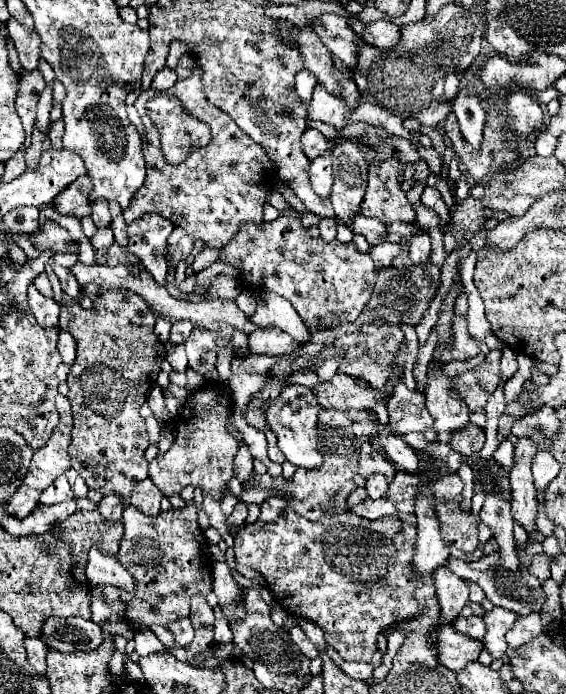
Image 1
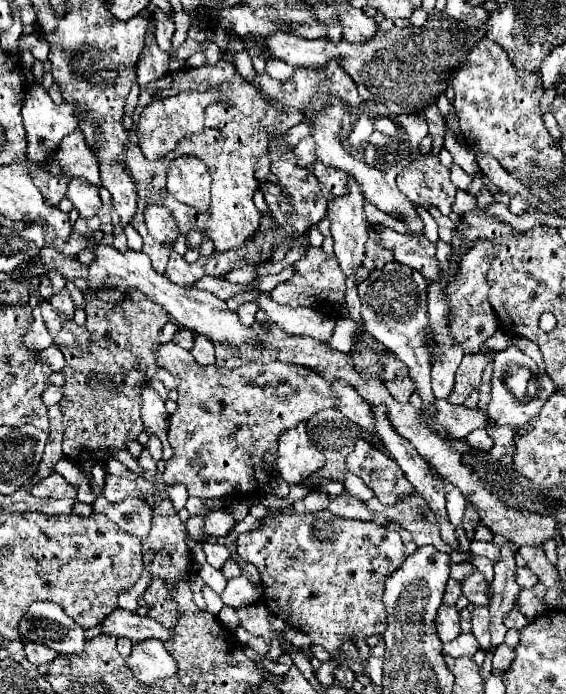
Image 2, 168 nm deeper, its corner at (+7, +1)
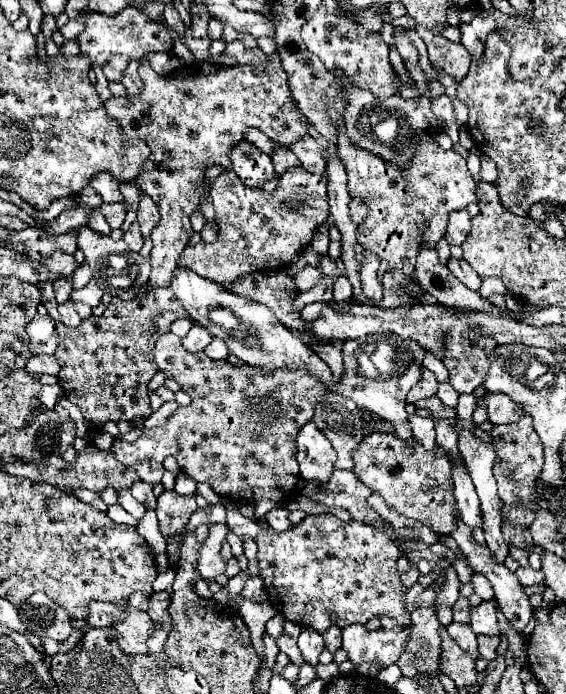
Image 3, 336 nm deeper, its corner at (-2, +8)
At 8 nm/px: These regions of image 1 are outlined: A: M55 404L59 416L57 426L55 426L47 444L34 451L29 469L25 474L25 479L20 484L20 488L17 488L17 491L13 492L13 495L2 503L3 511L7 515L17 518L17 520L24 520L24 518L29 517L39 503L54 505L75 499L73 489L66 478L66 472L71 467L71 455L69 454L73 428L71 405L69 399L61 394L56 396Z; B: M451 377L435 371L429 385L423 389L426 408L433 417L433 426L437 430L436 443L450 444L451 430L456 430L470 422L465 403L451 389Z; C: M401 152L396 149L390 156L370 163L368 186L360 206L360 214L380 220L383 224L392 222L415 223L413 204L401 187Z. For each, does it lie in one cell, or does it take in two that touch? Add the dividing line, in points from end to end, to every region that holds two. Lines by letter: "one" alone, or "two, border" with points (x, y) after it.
A: two, border (65, 475), (61, 473), (39, 495), (40, 502)
B: one
C: one

